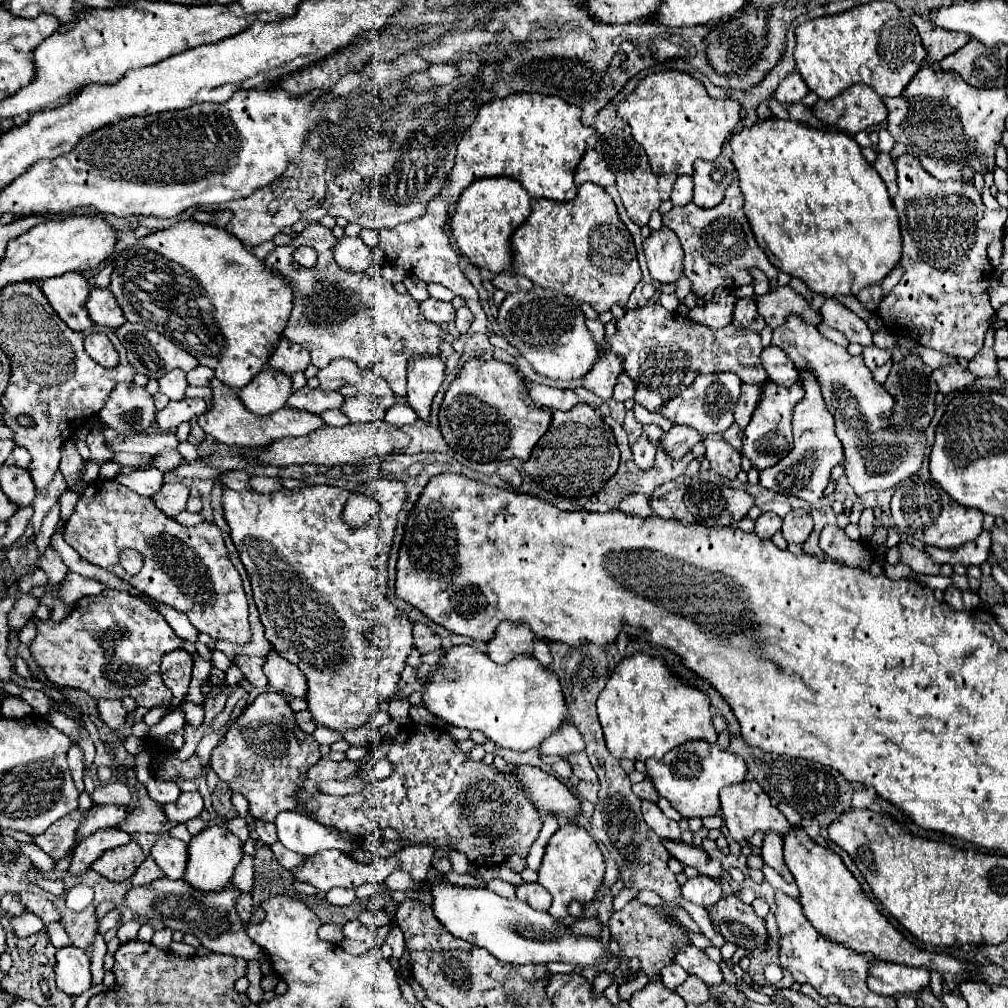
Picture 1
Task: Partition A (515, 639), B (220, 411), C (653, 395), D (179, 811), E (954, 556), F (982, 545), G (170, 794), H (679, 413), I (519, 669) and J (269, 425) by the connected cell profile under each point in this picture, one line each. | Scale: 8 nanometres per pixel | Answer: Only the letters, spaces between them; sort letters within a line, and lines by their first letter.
A
B J
C
D
E F
G
H
I

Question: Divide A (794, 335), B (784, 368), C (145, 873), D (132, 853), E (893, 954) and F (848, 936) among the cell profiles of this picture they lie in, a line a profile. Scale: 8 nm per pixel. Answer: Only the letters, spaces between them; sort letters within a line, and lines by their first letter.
A
B
C
D
E F

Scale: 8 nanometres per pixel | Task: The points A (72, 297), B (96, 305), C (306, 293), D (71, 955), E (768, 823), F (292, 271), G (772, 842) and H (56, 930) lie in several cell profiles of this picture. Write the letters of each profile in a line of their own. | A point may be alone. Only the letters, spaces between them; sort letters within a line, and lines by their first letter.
A
B
C F
D
E
G
H

